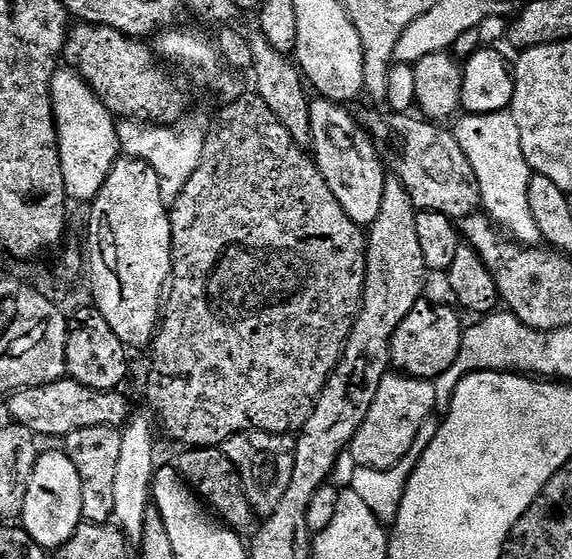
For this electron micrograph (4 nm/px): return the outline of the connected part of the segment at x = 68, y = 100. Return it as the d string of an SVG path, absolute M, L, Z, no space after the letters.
M71 67L57 68L52 80L52 110L56 116L56 142L60 148L60 162L62 163L62 179L73 202L85 201L91 203L96 200L98 191L102 191L102 183L110 175L112 168L116 166L120 151L120 134L113 113L100 102L96 94L83 77Z

